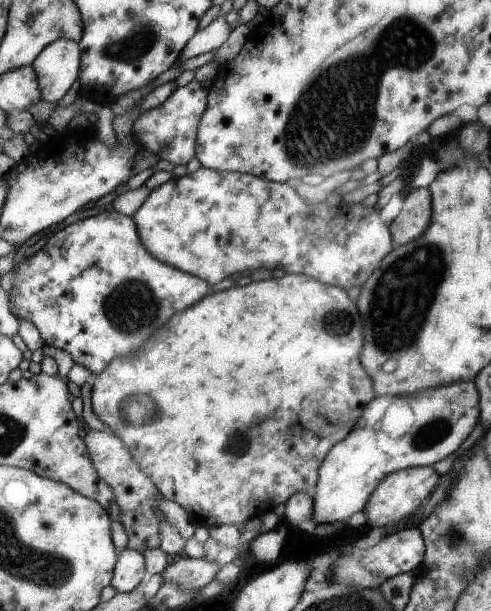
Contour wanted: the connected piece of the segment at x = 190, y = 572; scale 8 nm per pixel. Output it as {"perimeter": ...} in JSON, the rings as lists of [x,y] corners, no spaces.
{"perimeter":[[[185,556],[177,561],[169,560],[159,575],[161,582],[175,582],[181,590],[199,590],[215,578],[219,568],[217,562]]]}

